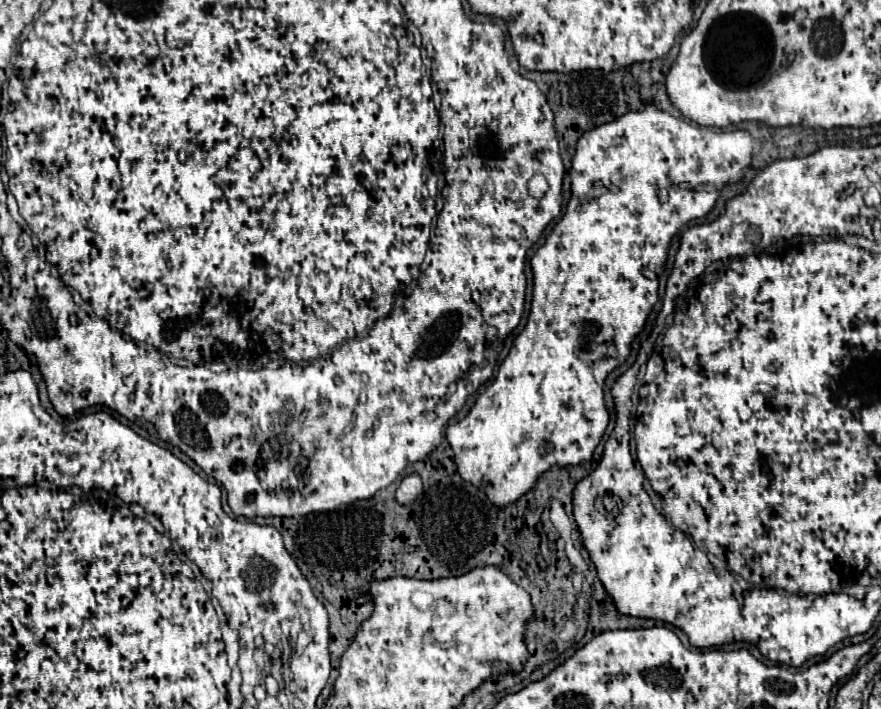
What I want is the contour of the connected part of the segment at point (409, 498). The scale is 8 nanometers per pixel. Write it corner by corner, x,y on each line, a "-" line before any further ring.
410,474
410,476
404,476
398,490
396,490
396,500
400,504
412,504
418,494
422,492
422,480
418,474

